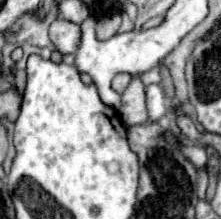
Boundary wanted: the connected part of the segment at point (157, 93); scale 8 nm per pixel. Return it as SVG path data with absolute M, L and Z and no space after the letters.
M148 85L146 87L146 101L148 101L148 115L150 121L158 121L166 113L166 97L162 87L158 85Z

